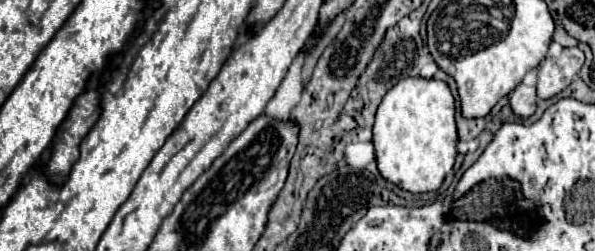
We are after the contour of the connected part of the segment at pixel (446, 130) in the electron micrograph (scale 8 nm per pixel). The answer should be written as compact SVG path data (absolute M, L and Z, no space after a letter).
M424 77L398 81L378 107L372 143L376 147L378 171L384 179L410 193L436 191L452 171L458 155L456 101L450 87L444 81Z

